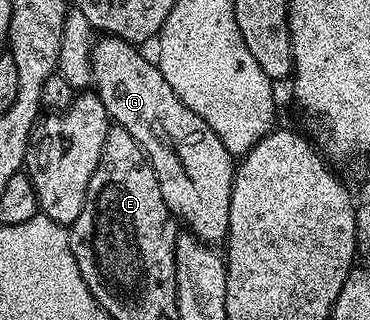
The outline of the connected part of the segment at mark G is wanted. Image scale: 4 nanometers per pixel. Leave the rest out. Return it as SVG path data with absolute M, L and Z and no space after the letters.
M97 37L92 44L91 85L94 87L94 92L102 100L109 119L115 125L126 128L126 132L130 132L130 136L134 136L134 140L138 140L145 156L148 157L149 164L158 176L164 174L164 134L168 137L168 142L172 145L173 152L176 153L176 162L180 165L176 174L163 175L162 178L164 199L169 212L181 223L184 221L188 225L185 227L200 241L209 244L223 243L228 237L230 196L232 195L232 185L236 179L237 163L234 161L234 156L228 151L226 144L222 144L222 140L218 140L218 136L212 131L210 124L206 124L206 120L202 120L202 116L190 112L190 108L186 108L186 104L182 104L182 100L178 100L174 88L170 88L170 84L166 84L166 76L162 76L159 65L153 59L151 62L146 55L139 54L136 50L139 49L133 43L121 38Z

